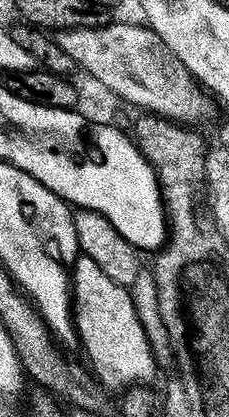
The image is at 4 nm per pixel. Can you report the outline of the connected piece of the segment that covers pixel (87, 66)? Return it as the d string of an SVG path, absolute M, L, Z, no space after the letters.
M114 22L98 25L96 29L65 29L58 34L57 40L61 51L65 51L65 55L69 55L69 59L73 59L73 63L80 70L101 79L110 90L119 93L121 98L129 100L141 111L176 123L203 121L211 113L212 98L207 89L191 76L179 58L171 53L158 34L146 24L130 25Z

